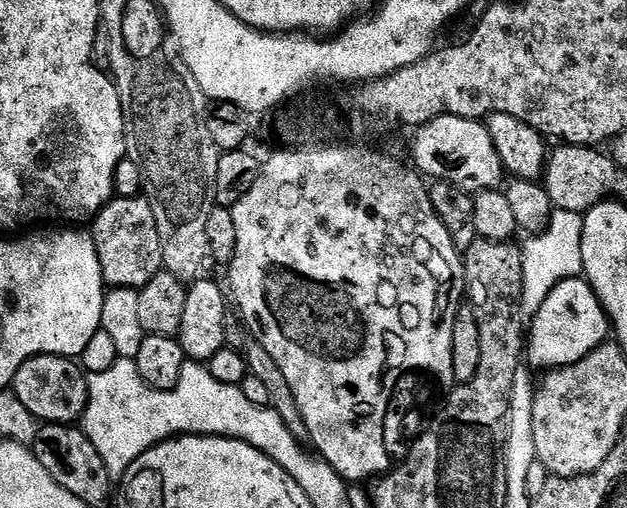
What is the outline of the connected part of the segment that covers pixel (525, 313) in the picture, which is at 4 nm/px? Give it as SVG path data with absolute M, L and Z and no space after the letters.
M553 210L552 220L548 222L543 233L531 236L528 244L523 244L522 273L524 274L524 288L522 289L522 305L520 312L526 321L530 321L542 309L542 301L550 297L553 289L562 281L583 276L582 265L582 229L584 215L573 211Z

